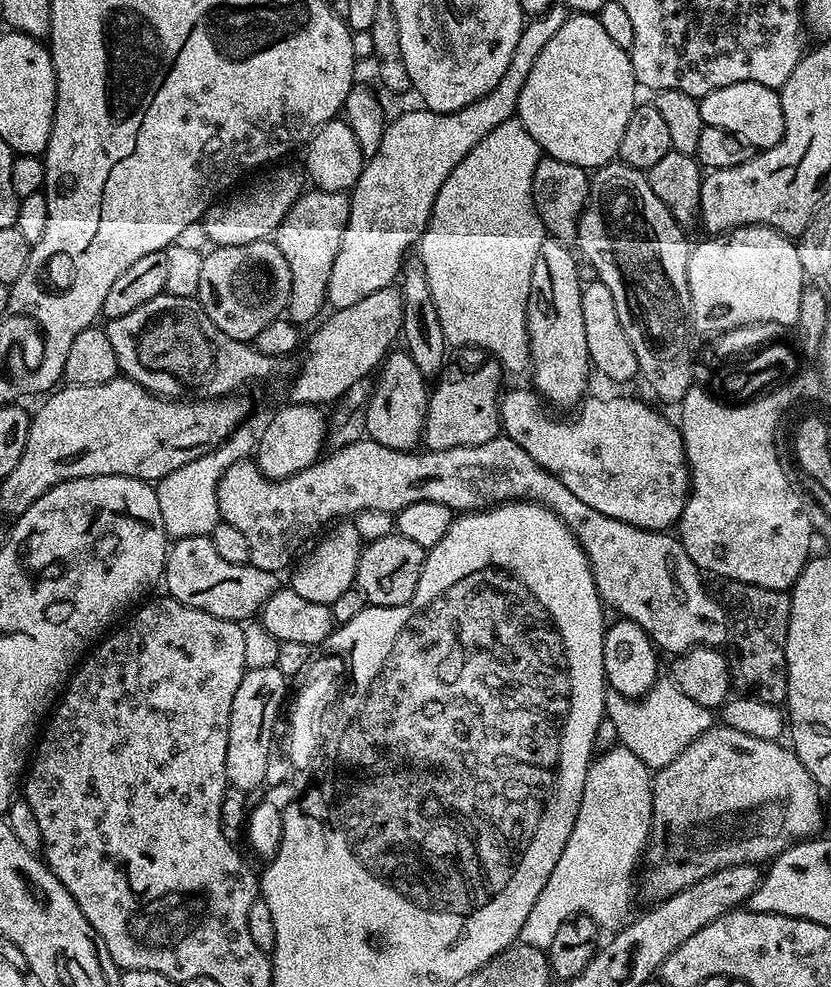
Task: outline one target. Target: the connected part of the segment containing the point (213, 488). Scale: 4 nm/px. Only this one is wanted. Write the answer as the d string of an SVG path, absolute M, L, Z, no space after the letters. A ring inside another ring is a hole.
M241 426L231 437L212 451L202 454L194 462L186 462L186 466L178 466L170 474L166 474L155 485L158 498L158 510L162 510L162 526L173 541L191 536L207 536L216 524L221 523L218 510L218 482L222 474L236 460L247 460L253 455L258 436L248 426Z

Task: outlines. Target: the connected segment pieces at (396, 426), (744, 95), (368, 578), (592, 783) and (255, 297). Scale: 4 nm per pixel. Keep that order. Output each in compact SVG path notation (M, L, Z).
M393 350L384 357L372 385L372 393L365 405L365 430L374 442L390 446L399 452L415 449L424 434L424 420L428 417L430 384L414 366L407 350Z
M734 82L734 86L722 86L722 90L714 90L699 97L698 103L705 125L718 126L718 130L726 130L742 138L742 142L746 142L754 150L778 146L778 142L784 137L780 93L770 86L762 86L762 82Z
M392 531L386 538L369 540L361 547L358 558L355 588L364 595L365 601L373 608L402 606L414 598L422 574L426 550L418 542Z
M612 746L601 751L593 759L586 774L586 786L582 790L578 818L574 818L574 830L570 830L570 838L566 838L566 850L562 850L562 858L558 858L558 866L554 866L554 870L550 870L550 878L546 878L546 886L542 886L542 894L538 894L538 902L534 902L534 906L530 906L530 914L526 914L526 922L522 922L522 930L518 937L519 943L547 950L550 942L554 942L554 934L558 934L560 927L581 914L589 916L601 929L619 929L629 919L628 911L632 908L632 888L634 892L634 881L637 879L638 869L642 864L644 850L648 847L648 835L652 825L652 778L653 773L642 762L642 758L638 758L638 754L634 754L629 748L623 746Z
M275 239L246 242L242 246L213 247L204 252L195 299L200 301L204 313L218 330L222 330L222 334L230 334L230 338L235 340L255 341L257 334L270 326L270 322L285 315L289 298L290 266L286 266L286 258L282 258L282 250L278 250Z

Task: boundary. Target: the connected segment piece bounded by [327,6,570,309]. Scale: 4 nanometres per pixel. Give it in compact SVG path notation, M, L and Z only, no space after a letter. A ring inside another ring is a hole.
M553 6L541 16L531 17L518 38L518 46L514 46L514 55L506 74L502 74L502 82L498 82L490 94L470 102L470 106L457 112L430 112L416 106L413 112L404 112L397 120L387 121L378 154L365 159L362 174L350 189L348 221L342 230L338 258L334 258L328 283L327 303L333 309L354 306L354 302L374 294L374 290L397 283L400 269L411 253L408 251L419 245L420 235L430 222L442 182L450 178L454 166L458 166L490 130L517 115L522 86L526 86L534 62L538 62L542 46L562 30L569 15L567 8Z

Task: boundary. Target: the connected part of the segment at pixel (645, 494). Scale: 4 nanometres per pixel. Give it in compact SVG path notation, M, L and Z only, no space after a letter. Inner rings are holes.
M512 388L509 392L507 389L501 395L500 426L503 435L518 442L518 446L538 462L538 466L558 478L558 482L562 482L570 494L586 502L586 506L598 510L598 514L606 514L606 518L618 518L618 522L648 528L652 532L671 529L671 524L673 527L679 521L684 503L688 501L690 477L684 439L673 421L671 424L650 405L631 400L628 396L612 396L609 400L585 399L573 420L551 420L544 416L546 404L540 393L528 388Z

